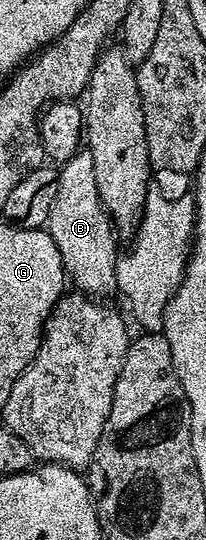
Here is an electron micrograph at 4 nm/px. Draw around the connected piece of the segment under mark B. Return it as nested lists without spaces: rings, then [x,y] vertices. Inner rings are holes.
[[[80,148],[79,151],[58,167],[59,183],[57,196],[53,200],[53,208],[49,208],[46,231],[50,234],[53,244],[57,244],[57,252],[61,252],[61,264],[66,277],[76,291],[82,292],[96,300],[106,299],[106,294],[115,294],[117,290],[117,268],[121,250],[115,247],[117,231],[111,224],[107,209],[103,207],[101,192],[97,190],[97,175],[93,170],[93,156],[90,149]]]

